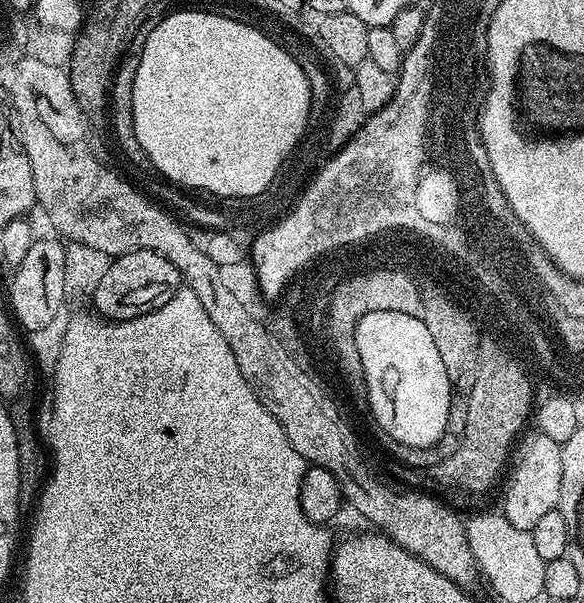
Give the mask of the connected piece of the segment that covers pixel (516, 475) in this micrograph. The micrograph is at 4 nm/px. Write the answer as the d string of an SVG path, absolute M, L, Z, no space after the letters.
M538 430L530 432L519 441L518 447L515 449L514 459L510 464L512 477L508 480L508 489L504 492L504 505L502 505L504 517L510 522L510 526L527 532L531 532L532 527L545 514L550 514L550 510L558 507L562 490L560 444L554 442L554 438L546 438L546 434L542 434Z

